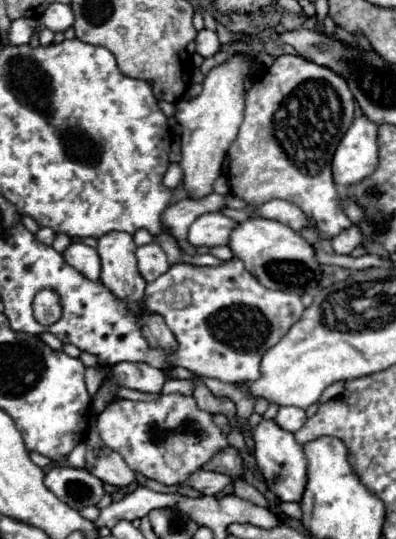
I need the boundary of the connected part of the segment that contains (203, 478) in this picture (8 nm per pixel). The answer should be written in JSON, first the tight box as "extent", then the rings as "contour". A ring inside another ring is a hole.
{"extent":[180,470,232,496],"contour":[[[198,470],[196,474],[192,474],[192,478],[184,480],[180,486],[184,486],[184,488],[194,488],[194,490],[198,490],[198,492],[202,492],[202,494],[214,496],[214,494],[218,494],[224,486],[228,486],[230,482],[232,482],[232,480],[230,480],[230,476],[226,476],[226,474]]]}

